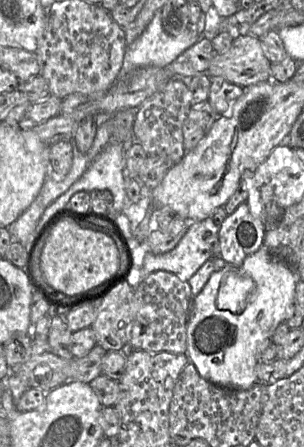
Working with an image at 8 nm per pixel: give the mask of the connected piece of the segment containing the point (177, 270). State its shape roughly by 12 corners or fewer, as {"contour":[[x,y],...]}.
{"contour":[[189,222],[171,251],[143,256],[143,275],[167,271],[188,282],[220,256],[219,227]]}

